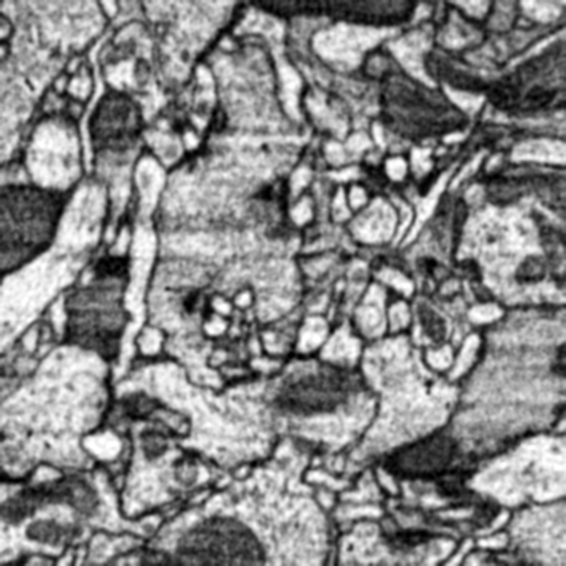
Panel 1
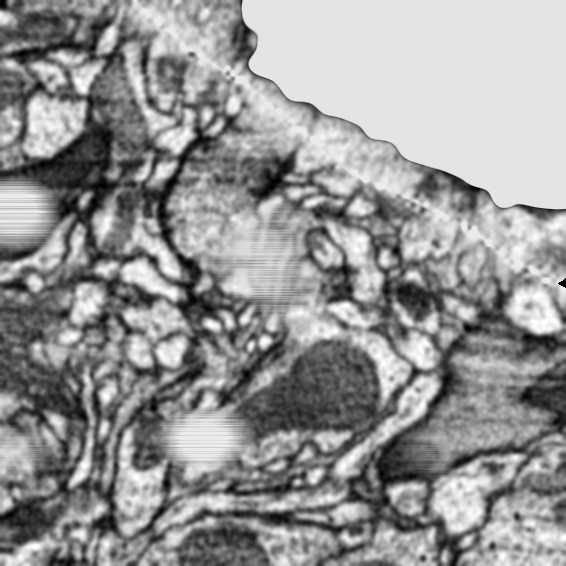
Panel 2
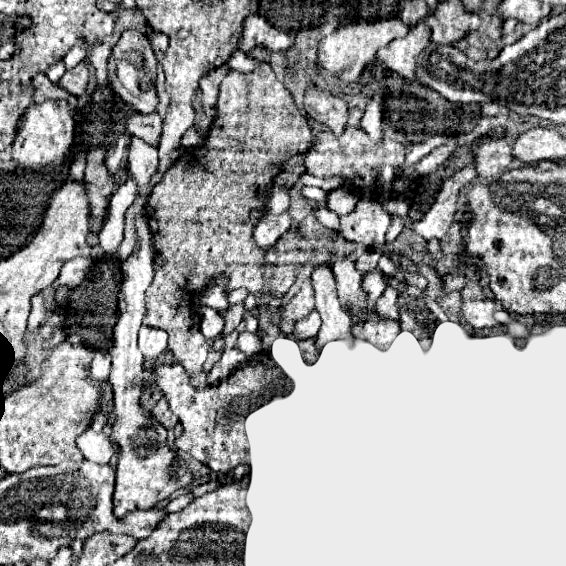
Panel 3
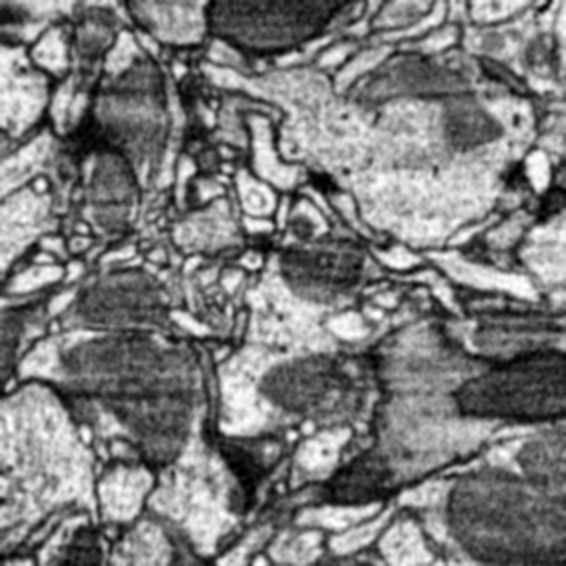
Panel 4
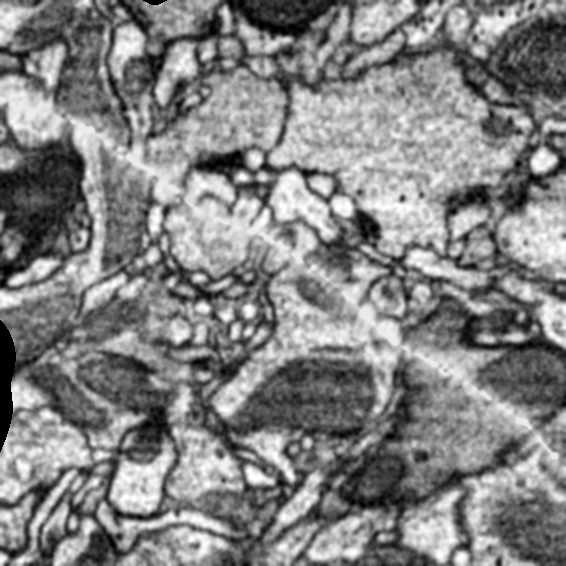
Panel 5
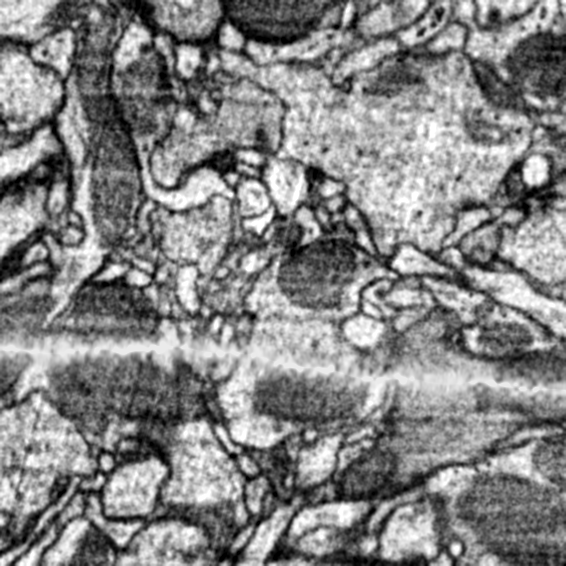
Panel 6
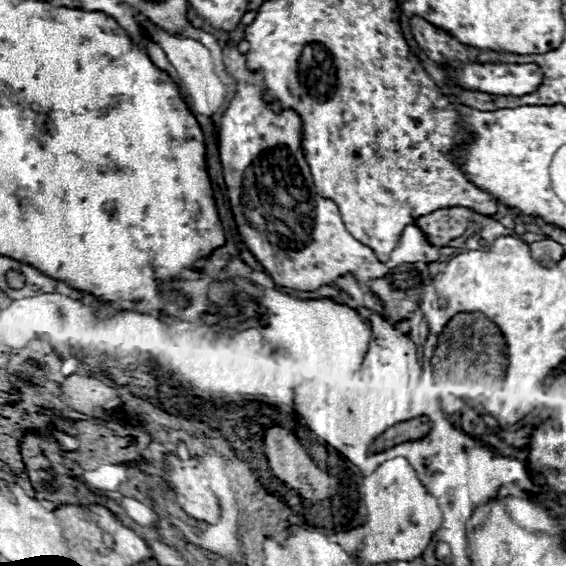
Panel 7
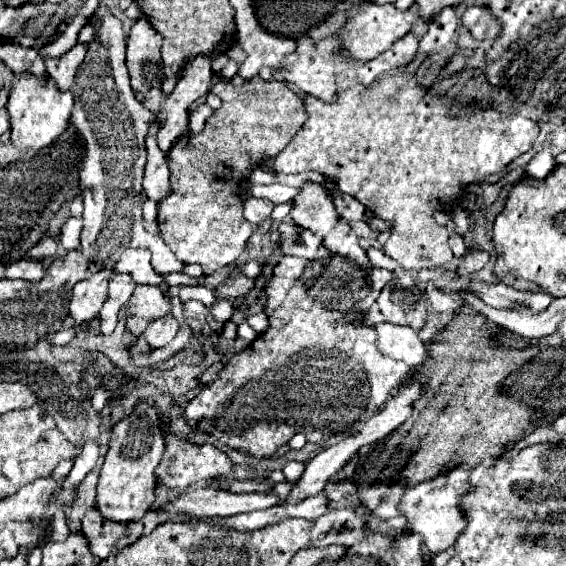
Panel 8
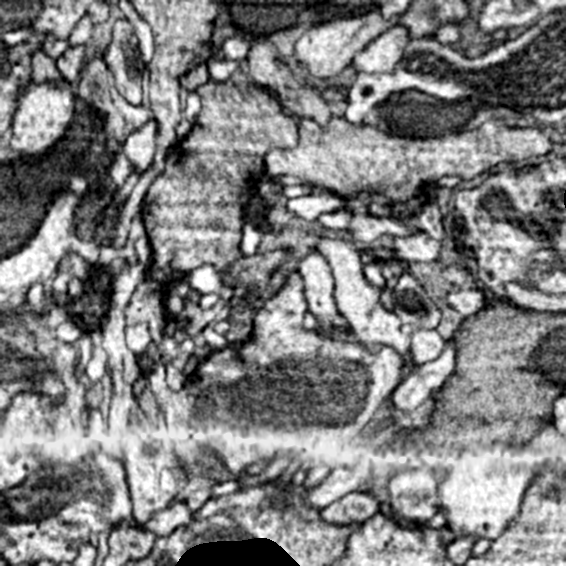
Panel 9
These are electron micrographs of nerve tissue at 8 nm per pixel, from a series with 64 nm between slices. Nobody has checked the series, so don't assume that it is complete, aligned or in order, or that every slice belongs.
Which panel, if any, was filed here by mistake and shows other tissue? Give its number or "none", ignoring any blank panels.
7

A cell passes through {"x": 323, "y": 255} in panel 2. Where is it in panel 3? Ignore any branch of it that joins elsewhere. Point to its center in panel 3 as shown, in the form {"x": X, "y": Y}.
{"x": 337, "y": 330}

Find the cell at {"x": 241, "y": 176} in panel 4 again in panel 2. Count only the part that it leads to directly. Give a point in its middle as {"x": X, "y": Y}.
{"x": 268, "y": 206}

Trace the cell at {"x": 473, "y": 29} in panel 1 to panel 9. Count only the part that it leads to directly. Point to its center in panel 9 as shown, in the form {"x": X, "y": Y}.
{"x": 428, "y": 12}

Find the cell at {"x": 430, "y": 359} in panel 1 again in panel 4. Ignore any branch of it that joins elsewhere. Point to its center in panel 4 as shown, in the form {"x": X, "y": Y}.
{"x": 349, "y": 327}

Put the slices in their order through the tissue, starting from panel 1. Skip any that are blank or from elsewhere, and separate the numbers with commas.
1, 3, 9, 2, 8, 5, 6, 4

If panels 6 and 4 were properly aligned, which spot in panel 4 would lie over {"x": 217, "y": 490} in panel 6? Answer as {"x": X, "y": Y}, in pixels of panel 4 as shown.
{"x": 201, "y": 492}

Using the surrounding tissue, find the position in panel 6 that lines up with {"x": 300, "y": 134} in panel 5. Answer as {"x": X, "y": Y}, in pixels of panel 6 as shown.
{"x": 303, "y": 136}

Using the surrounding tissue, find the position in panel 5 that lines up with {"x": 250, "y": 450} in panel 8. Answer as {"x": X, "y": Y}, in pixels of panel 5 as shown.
{"x": 258, "y": 455}

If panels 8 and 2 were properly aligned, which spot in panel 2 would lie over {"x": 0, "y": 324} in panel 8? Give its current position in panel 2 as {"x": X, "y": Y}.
{"x": 0, "y": 323}

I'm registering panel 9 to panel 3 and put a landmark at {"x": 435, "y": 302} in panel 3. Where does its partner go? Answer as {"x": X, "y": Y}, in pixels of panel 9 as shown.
{"x": 431, "y": 298}

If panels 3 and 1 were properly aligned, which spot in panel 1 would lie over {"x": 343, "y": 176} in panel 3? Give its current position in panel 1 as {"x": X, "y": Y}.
{"x": 354, "y": 171}

